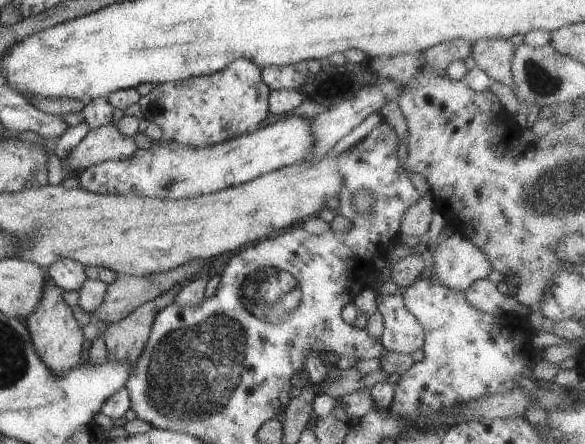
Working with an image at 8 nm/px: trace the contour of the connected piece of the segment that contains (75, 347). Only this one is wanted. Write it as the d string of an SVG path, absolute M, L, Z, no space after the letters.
M44 274L44 289L34 310L26 316L24 325L29 332L33 349L37 357L54 374L61 375L81 363L83 350L82 328L73 318L71 308L63 300L63 290L60 290L49 274Z

